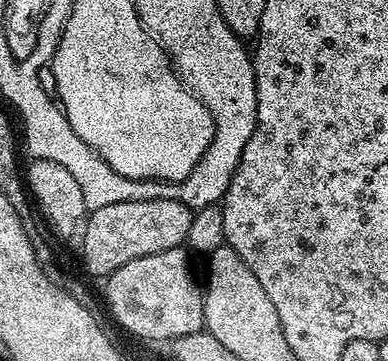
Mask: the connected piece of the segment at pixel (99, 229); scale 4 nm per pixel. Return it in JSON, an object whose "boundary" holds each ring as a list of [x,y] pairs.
{"boundary":[[[174,199],[119,201],[115,205],[103,205],[103,209],[89,211],[79,239],[86,269],[93,275],[108,277],[127,265],[127,261],[181,247],[193,223],[189,215],[192,215],[191,208]]]}

